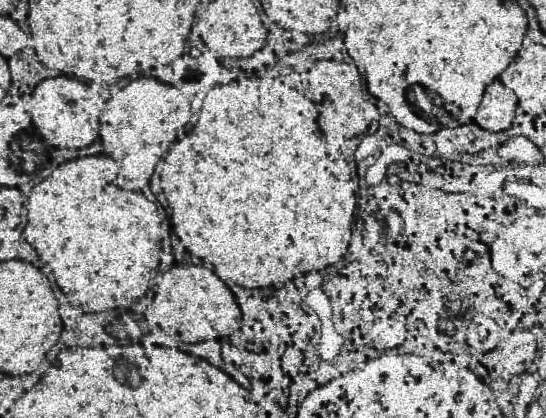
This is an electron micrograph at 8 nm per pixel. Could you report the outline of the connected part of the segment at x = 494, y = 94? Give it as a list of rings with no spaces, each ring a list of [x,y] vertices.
[[[495,80],[487,86],[487,90],[479,102],[479,108],[473,114],[473,120],[483,130],[503,132],[503,130],[511,128],[515,112],[517,112],[515,98],[499,80]]]

